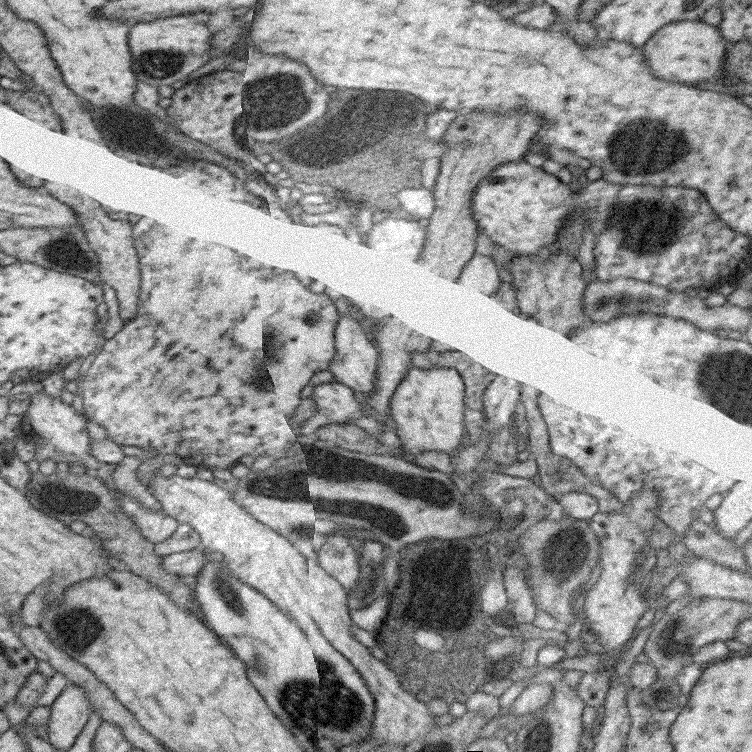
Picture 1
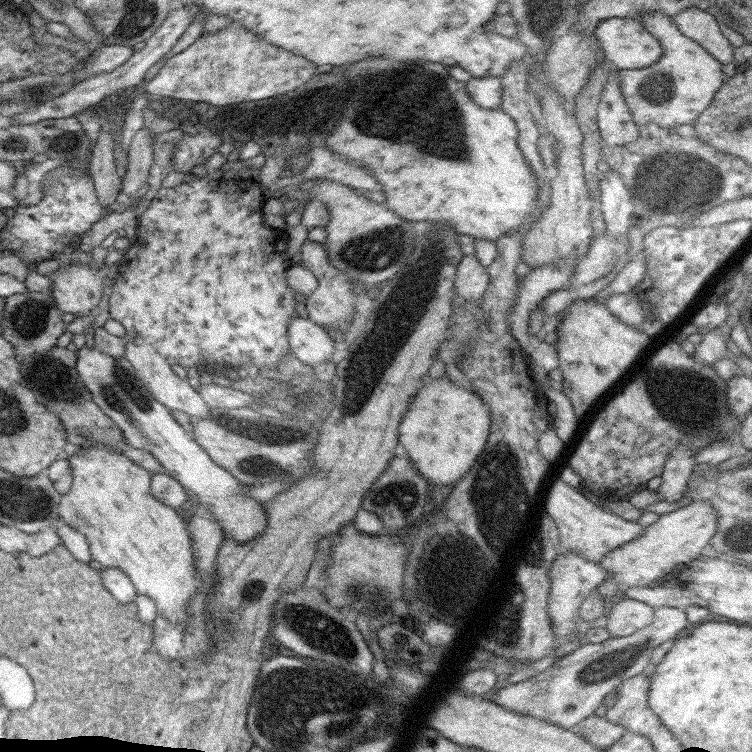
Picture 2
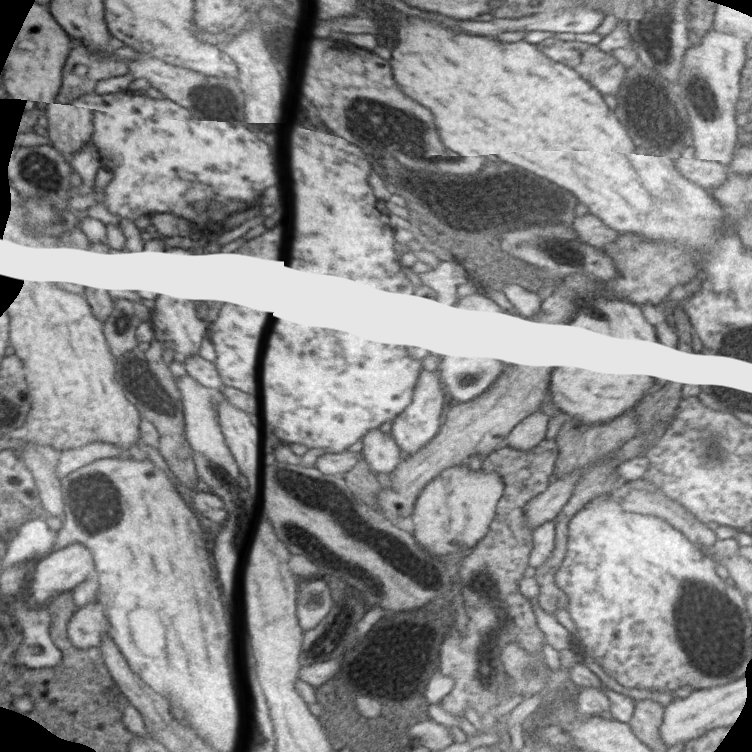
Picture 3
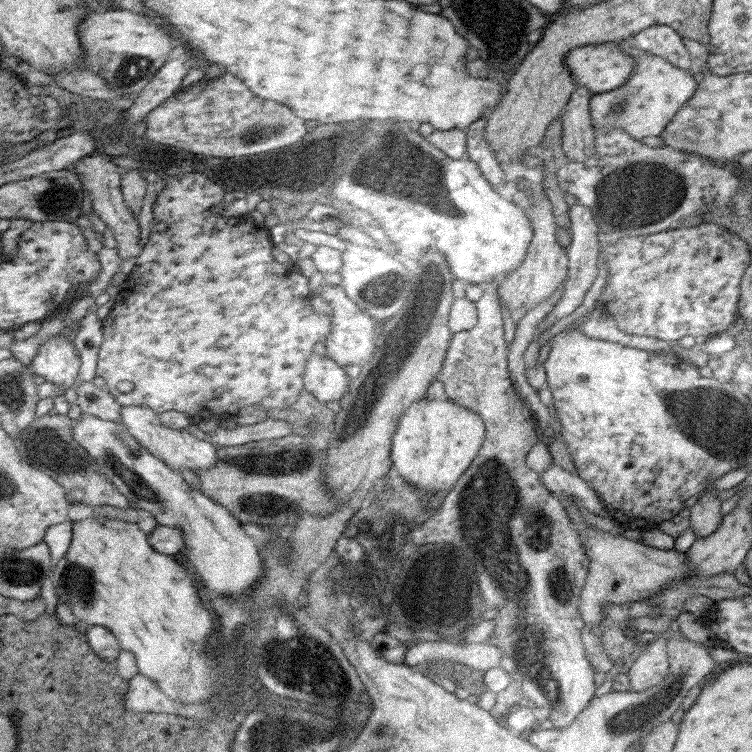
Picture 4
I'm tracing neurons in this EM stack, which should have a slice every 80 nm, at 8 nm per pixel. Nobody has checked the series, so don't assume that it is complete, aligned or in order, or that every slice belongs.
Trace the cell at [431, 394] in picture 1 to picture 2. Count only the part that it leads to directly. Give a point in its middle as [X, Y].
[448, 425]

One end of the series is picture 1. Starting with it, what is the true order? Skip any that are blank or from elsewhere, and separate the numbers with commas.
1, 3, 4, 2

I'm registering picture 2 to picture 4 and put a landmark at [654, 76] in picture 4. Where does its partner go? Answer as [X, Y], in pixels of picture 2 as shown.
[693, 60]

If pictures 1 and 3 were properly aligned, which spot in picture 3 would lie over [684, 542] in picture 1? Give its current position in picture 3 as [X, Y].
[632, 718]

